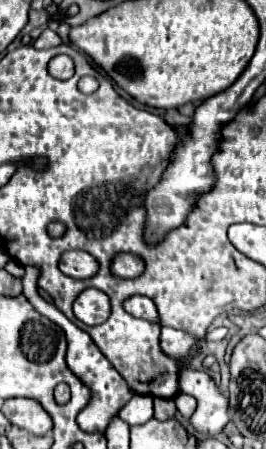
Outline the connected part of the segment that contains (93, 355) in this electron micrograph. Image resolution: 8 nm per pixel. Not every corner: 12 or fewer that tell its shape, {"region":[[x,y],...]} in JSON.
{"region":[[26,266],[24,296],[68,338],[66,362],[92,390],[78,414],[84,432],[104,432],[132,398],[126,380],[92,338],[38,295]]}

